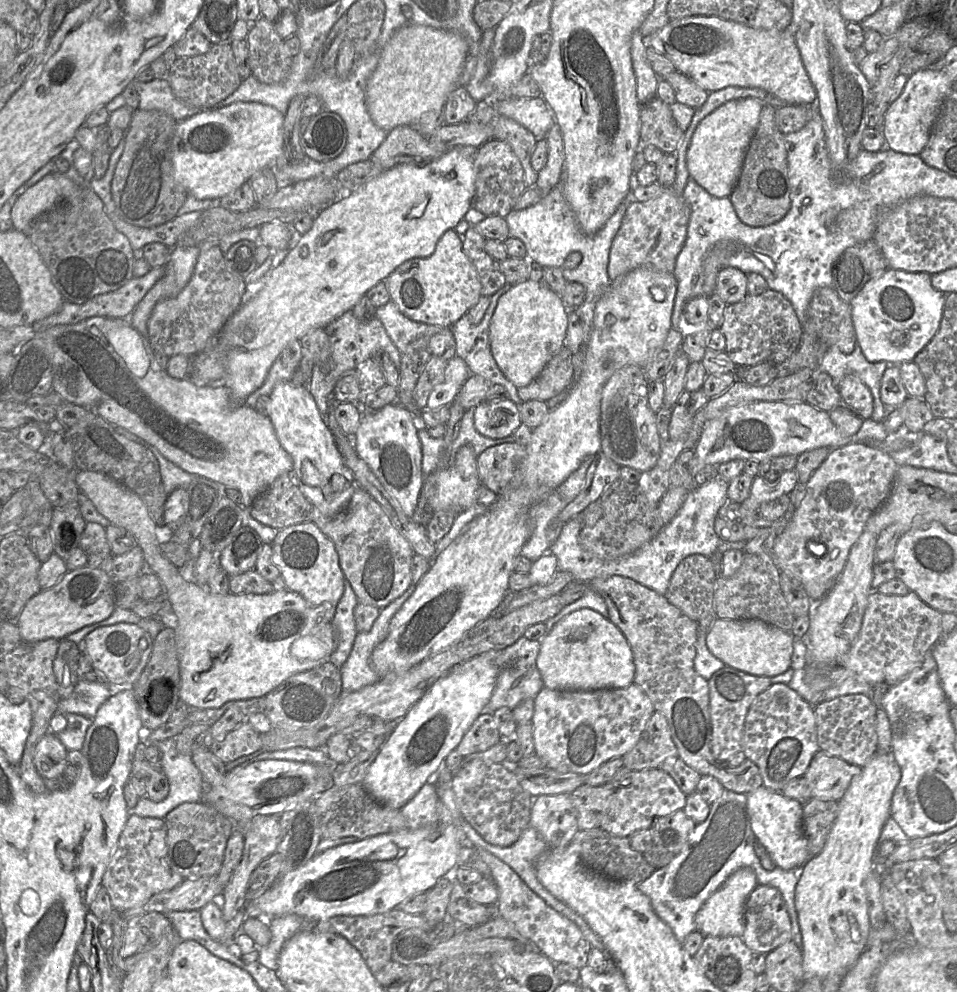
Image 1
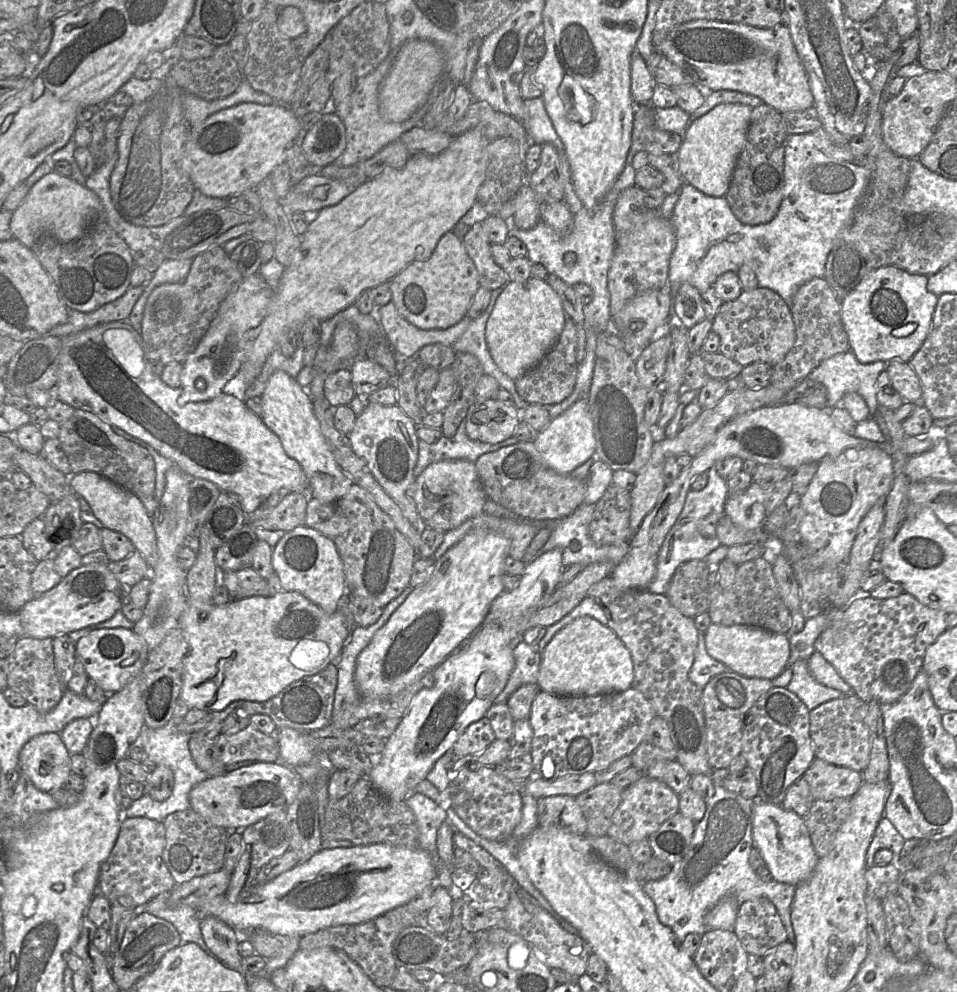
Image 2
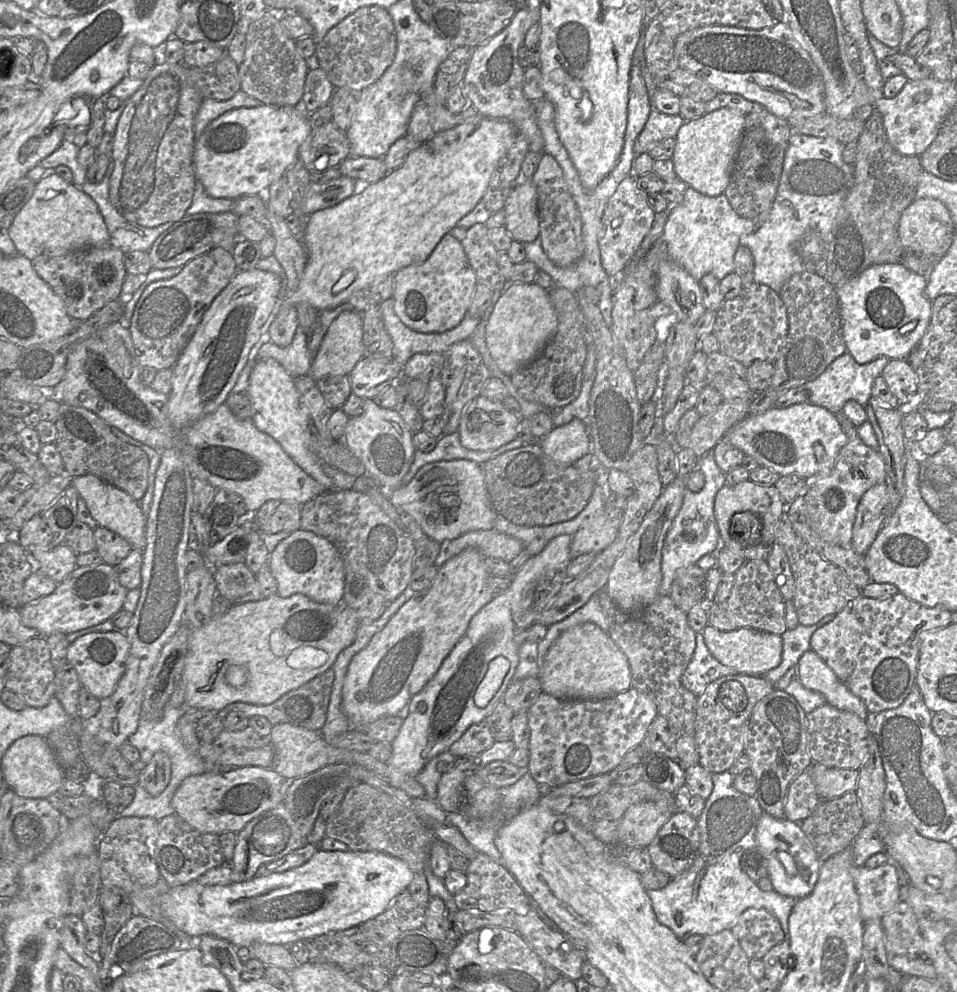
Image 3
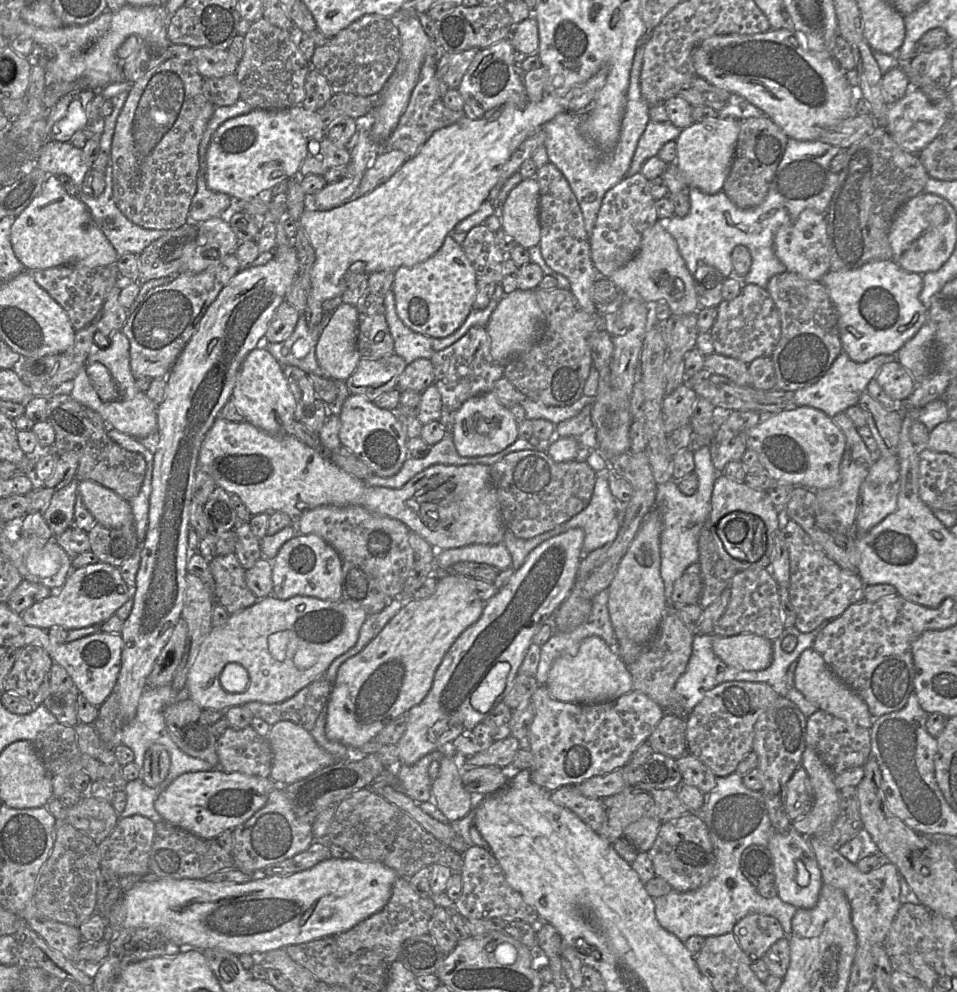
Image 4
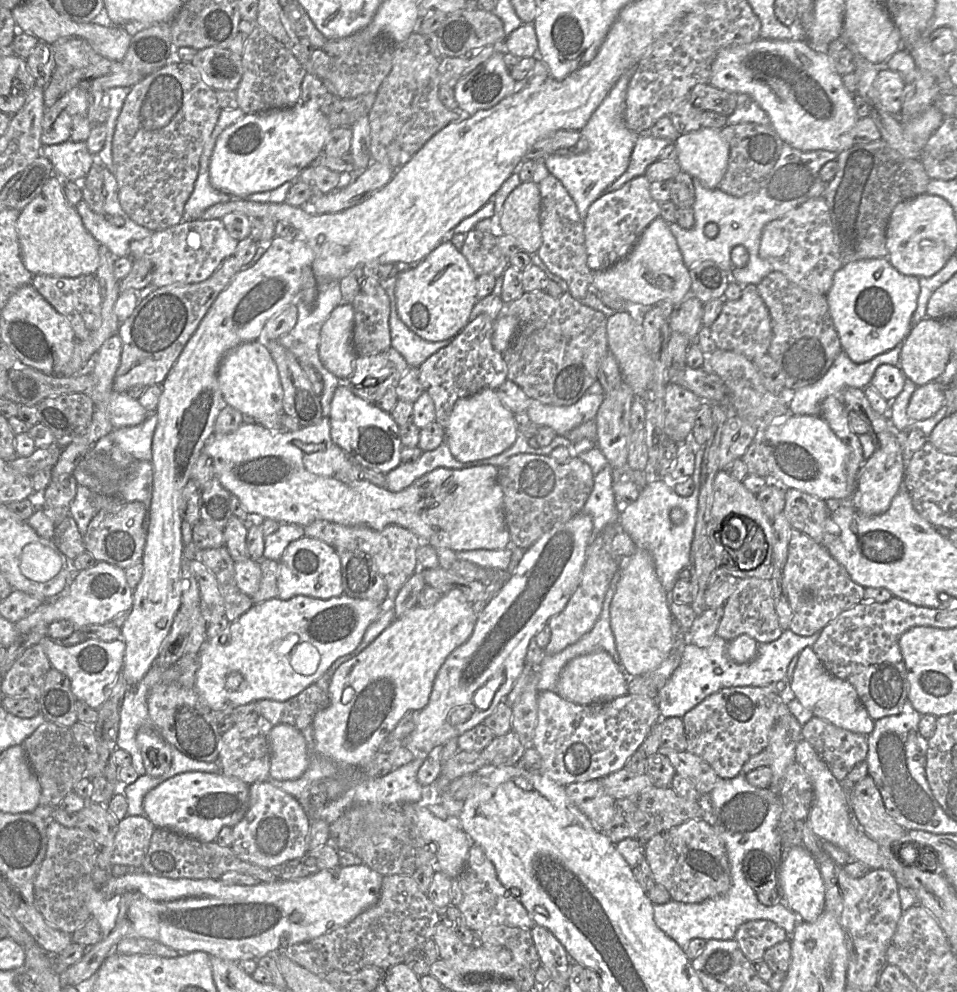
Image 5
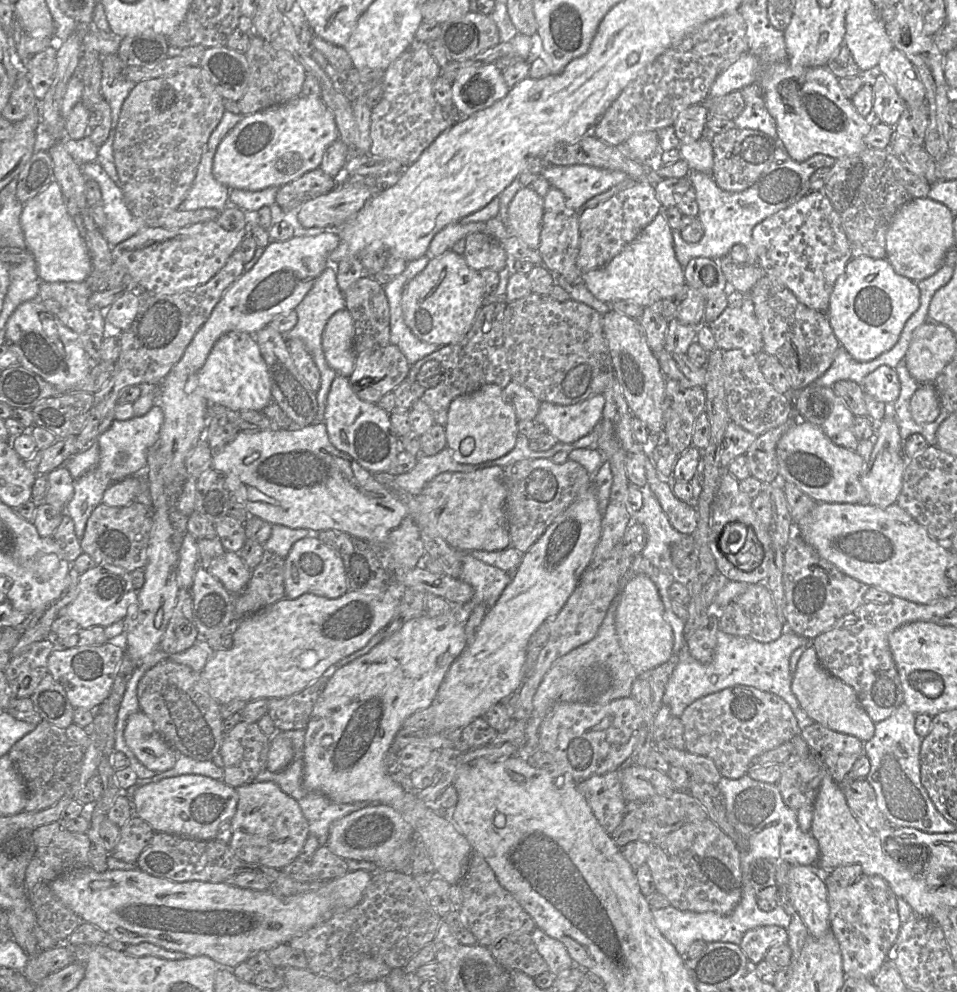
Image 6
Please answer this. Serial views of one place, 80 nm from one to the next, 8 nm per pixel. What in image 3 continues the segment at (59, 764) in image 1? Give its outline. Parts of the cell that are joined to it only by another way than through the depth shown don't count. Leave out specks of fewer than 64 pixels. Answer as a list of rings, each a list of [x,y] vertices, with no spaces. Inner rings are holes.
[[[26,735],[15,740],[1,760],[1,771],[9,789],[24,798],[47,799],[58,792],[65,775],[45,737]]]

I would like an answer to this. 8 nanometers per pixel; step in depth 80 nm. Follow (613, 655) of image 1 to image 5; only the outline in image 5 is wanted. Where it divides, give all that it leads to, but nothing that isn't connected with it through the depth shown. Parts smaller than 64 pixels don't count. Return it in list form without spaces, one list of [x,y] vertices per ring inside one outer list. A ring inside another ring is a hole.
[[[605,651],[582,655],[569,661],[560,673],[556,692],[564,699],[577,704],[594,704],[611,700],[628,693],[629,676]]]

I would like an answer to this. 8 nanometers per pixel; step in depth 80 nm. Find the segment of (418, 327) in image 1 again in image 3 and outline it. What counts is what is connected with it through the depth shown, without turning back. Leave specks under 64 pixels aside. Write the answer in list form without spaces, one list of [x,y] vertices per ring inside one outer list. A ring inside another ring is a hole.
[[[394,299],[381,304],[386,330],[393,341],[393,358],[403,366],[417,353],[444,353],[457,342],[470,339],[481,318],[467,314],[452,330],[443,333],[421,333],[406,326],[395,312]]]

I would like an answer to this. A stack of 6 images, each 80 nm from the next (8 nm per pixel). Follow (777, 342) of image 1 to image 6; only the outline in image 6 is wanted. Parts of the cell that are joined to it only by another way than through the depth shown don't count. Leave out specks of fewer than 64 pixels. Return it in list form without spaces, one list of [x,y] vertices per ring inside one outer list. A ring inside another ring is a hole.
[[[745,295],[740,307],[727,306],[708,326],[714,335],[716,347],[721,350],[741,350],[754,355],[763,351],[761,327],[749,295]]]

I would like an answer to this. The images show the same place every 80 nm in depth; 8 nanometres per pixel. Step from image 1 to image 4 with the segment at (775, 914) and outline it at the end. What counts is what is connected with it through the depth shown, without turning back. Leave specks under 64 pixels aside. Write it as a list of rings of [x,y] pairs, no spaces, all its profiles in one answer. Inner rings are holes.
[[[752,913],[740,919],[732,932],[751,961],[761,959],[774,943],[785,936],[776,918],[759,913]]]

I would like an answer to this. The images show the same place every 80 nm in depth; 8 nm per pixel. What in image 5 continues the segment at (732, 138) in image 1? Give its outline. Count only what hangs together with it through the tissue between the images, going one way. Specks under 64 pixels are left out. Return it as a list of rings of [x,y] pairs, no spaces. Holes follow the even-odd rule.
[[[702,127],[680,135],[674,143],[681,171],[699,179],[707,188],[718,188],[726,172],[730,152],[721,130]]]

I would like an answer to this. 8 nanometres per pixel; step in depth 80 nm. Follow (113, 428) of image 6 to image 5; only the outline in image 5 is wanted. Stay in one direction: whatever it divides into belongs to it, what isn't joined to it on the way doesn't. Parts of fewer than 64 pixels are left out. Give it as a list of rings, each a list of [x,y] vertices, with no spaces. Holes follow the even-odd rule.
[[[151,412],[139,425],[116,428],[110,437],[117,447],[135,459],[152,462],[152,441],[157,422],[156,412]]]

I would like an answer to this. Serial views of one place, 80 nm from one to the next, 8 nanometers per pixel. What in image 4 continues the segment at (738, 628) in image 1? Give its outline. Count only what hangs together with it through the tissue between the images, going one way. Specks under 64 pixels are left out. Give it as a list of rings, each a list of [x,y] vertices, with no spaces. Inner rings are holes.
[[[753,633],[723,637],[711,634],[714,653],[727,665],[745,671],[766,669],[772,662],[772,641]]]

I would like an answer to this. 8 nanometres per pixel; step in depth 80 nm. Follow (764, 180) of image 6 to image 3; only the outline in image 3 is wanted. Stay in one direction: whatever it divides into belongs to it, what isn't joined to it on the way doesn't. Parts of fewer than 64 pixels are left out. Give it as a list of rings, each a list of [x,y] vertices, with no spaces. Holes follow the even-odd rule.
[[[801,134],[790,136],[785,152],[783,170],[775,200],[770,209],[759,217],[749,220],[740,217],[731,207],[725,194],[710,197],[687,187],[681,204],[671,206],[666,221],[662,241],[666,244],[669,258],[688,272],[695,281],[706,274],[713,274],[721,281],[734,272],[734,255],[740,246],[747,247],[753,256],[753,280],[764,284],[780,293],[787,281],[797,273],[805,270],[805,261],[798,251],[798,245],[811,231],[815,231],[827,246],[836,217],[853,183],[853,164],[842,159],[845,145],[832,137],[819,138]]]

